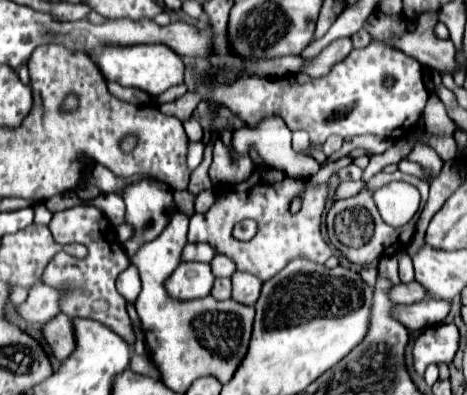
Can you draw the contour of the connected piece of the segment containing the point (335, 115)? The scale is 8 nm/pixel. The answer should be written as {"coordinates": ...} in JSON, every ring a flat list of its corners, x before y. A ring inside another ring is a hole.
{"coordinates":[[374,40,366,48,352,50,340,64,334,64,328,76,312,78,304,74,292,74,286,78,244,78,228,86,216,84,214,90,200,86,196,94,186,92,182,98,162,104,158,110,180,118,180,122,186,122,198,102,214,98,228,106,248,126,254,126,266,116,280,116,292,132,304,130,310,134,312,146,322,146,330,134,338,134,342,138,376,134,388,140,398,140,406,136,408,122,410,130,418,122,428,96,430,94,422,82,420,62,412,56,406,56,398,48,392,48,390,44,380,44],[384,76,392,76,396,84,392,88,384,88]]}

